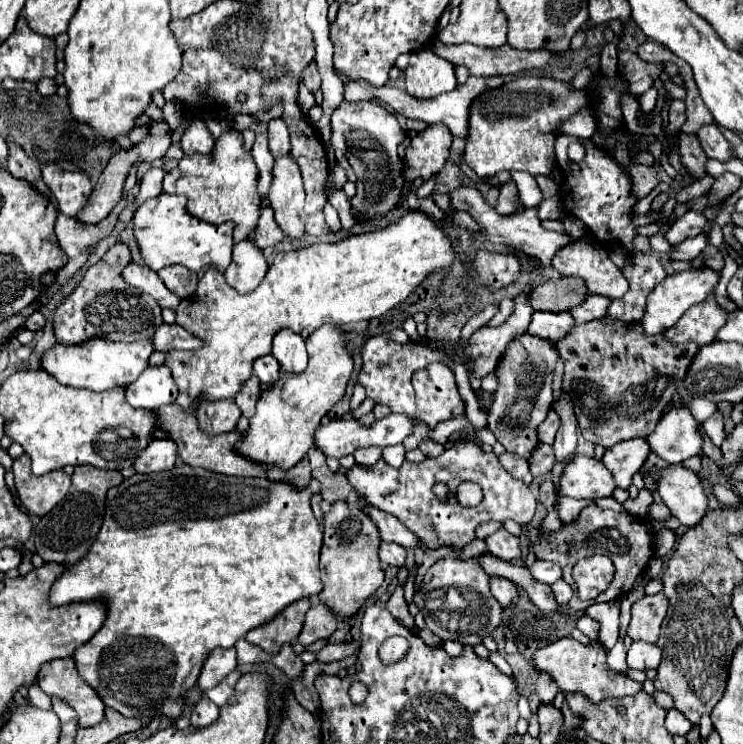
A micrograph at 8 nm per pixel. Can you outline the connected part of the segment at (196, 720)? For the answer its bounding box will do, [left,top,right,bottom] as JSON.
[191,699,219,727]

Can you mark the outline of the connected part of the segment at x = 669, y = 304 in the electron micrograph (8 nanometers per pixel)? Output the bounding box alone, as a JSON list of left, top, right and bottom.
[639,267,719,335]

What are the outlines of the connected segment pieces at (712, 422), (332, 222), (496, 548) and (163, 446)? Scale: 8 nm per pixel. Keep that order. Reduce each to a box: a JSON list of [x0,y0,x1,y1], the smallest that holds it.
[[703,409,725,447],[323,202,341,232],[485,529,521,559],[133,439,177,473]]

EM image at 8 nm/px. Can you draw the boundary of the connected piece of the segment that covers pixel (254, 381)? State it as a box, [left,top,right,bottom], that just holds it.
[235,375,261,417]

